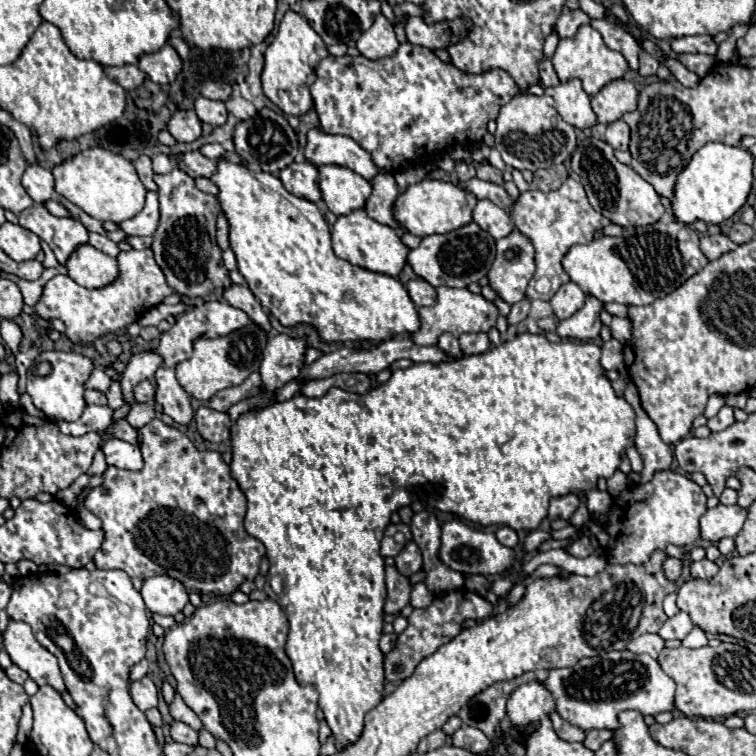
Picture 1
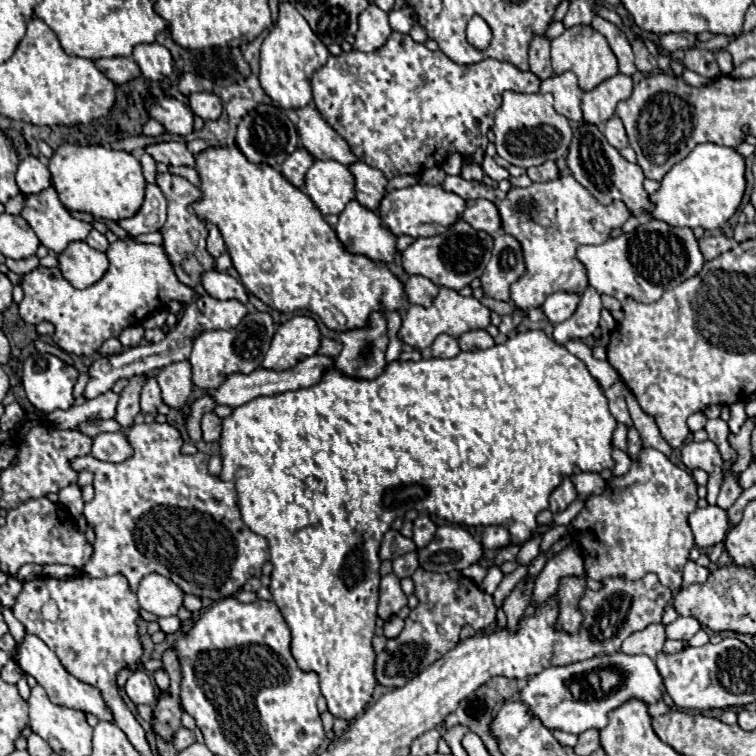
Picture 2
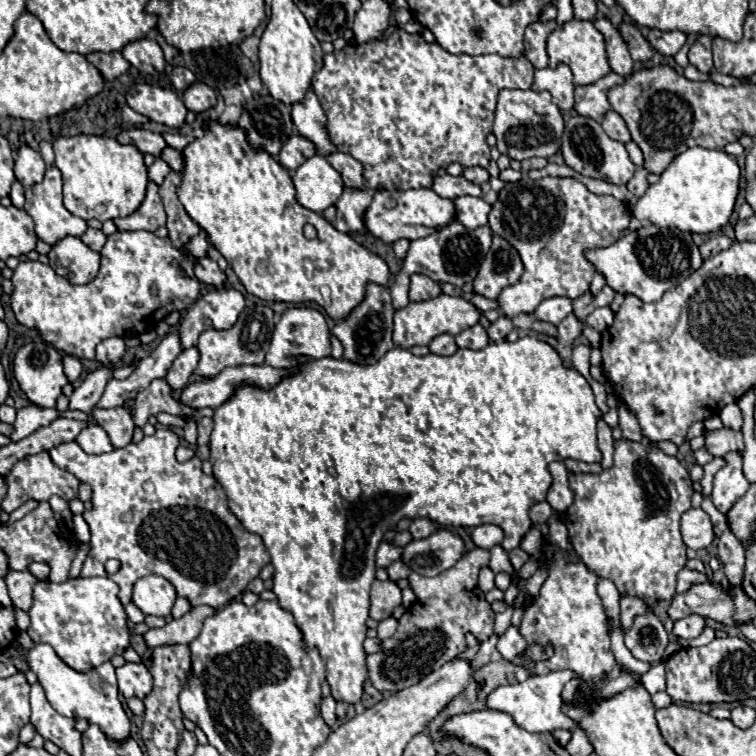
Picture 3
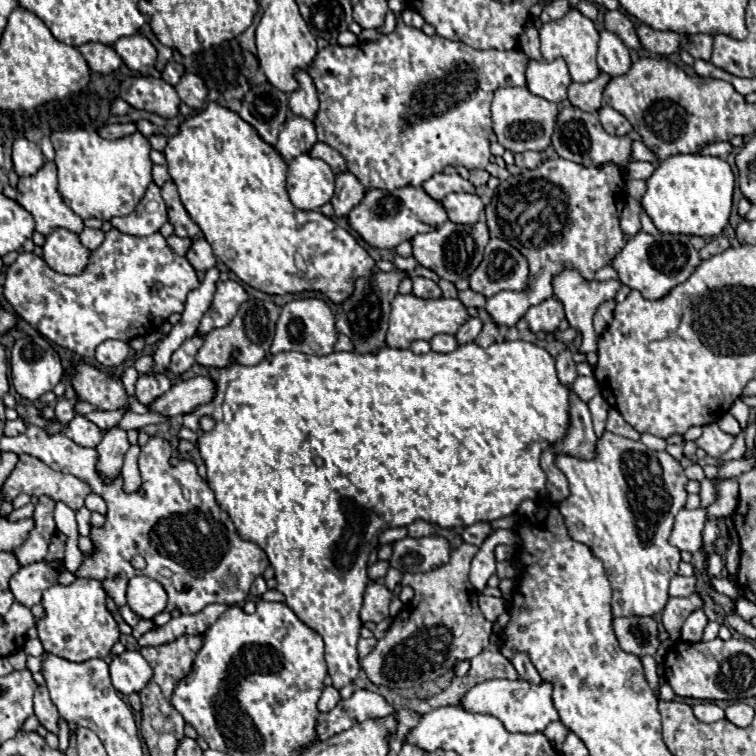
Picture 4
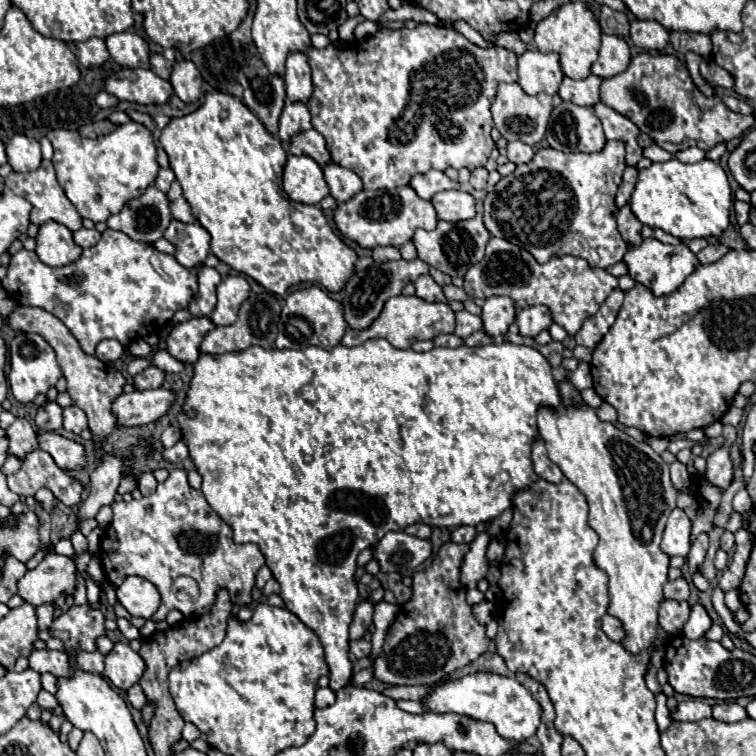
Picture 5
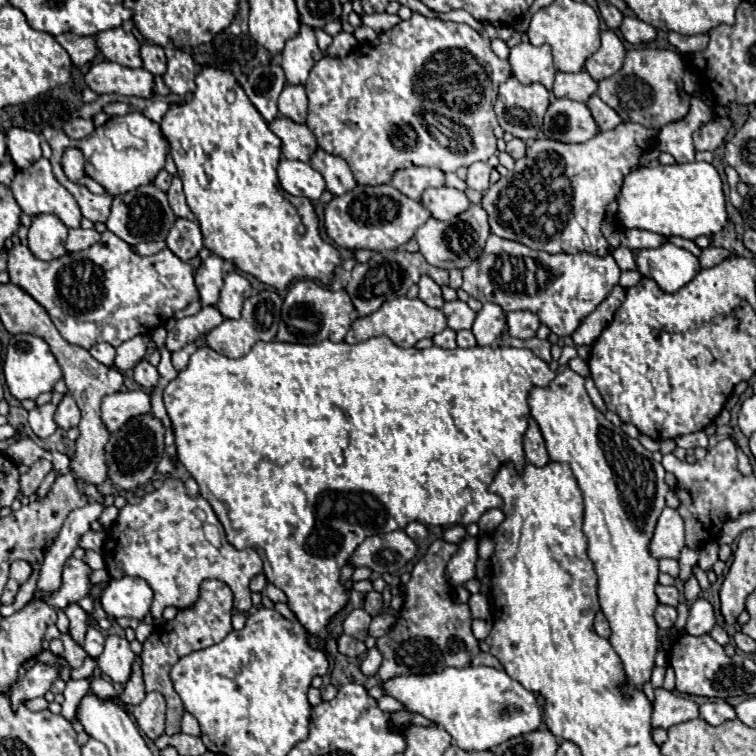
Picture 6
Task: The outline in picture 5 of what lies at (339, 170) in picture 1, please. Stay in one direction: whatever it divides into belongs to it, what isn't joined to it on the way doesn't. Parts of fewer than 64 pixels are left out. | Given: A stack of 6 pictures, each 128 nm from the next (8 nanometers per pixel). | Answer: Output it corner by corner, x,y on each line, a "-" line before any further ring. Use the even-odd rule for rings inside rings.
290,154
284,166
284,192
294,202
318,204
330,194
330,188
316,160
310,156

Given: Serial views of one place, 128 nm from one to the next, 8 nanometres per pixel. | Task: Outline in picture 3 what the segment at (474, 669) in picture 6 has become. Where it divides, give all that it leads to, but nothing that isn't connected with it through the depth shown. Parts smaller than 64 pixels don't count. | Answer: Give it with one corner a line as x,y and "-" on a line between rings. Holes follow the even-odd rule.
558,670
558,672
548,672
544,676
540,674
532,674
526,682
518,682
518,684
508,684
508,686
500,686
496,688
490,696
486,706
494,708
494,710
502,710
514,716
516,724
528,732
554,732
558,728
562,730
574,730
578,724
576,720
572,720
570,716
566,716
562,712
564,700
562,700
562,688
568,680
572,678
580,678
576,672
572,670

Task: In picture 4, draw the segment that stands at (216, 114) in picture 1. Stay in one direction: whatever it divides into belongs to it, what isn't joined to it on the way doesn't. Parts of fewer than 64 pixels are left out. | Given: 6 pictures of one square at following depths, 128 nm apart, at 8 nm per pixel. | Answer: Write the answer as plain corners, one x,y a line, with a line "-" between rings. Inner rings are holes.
184,74
176,86
176,92
178,92
180,100
194,110
200,110
208,96
208,88
206,88
204,80
196,74

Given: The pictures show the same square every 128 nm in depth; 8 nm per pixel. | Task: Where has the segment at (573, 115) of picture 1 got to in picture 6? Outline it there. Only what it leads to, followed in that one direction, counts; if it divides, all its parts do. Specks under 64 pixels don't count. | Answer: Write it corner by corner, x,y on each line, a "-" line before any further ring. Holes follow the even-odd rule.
522,42
514,48
510,48
510,66
514,78
518,78
522,84
542,84
552,92
552,84
556,78
556,68
552,62
552,48
548,44
544,46
532,46
530,42

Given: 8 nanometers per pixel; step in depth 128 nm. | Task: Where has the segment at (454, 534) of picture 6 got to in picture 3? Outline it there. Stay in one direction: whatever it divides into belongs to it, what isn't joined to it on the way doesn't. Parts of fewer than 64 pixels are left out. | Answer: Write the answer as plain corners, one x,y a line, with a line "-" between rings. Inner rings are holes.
482,524
478,528
474,528
472,532
472,540
478,548
484,548
484,550
490,550
492,546
496,544
502,544
504,540
504,532
500,526
494,526
494,524

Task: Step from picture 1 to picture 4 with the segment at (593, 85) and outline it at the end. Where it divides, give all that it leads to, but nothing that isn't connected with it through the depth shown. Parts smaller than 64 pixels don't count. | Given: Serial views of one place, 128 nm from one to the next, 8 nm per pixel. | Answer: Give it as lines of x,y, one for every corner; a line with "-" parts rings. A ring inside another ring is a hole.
570,10
564,18
548,22
540,28
540,42
542,42
542,56
552,62
556,58
564,58
570,70
570,76
574,82
590,82
600,74
600,68
596,64
596,52
598,52
598,30
594,22
586,16
582,16
578,10

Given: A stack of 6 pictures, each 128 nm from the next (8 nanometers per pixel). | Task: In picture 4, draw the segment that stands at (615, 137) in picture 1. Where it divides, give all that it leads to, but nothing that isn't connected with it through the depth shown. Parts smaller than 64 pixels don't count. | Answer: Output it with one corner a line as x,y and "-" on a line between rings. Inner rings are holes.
610,106
600,108
600,122
602,122
604,130
608,134
612,134
612,136
624,136
624,134
628,134
632,130
630,122

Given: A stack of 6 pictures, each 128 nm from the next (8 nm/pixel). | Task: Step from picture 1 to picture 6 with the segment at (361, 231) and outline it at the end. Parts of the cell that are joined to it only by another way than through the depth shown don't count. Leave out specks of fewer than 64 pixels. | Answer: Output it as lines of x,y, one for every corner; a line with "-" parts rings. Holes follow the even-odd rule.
316,150
316,154
312,156
310,164
324,176
326,180
326,188
334,194
334,196
342,196
344,192
350,192
356,186
356,180
348,168
348,164
332,154
326,154
324,150

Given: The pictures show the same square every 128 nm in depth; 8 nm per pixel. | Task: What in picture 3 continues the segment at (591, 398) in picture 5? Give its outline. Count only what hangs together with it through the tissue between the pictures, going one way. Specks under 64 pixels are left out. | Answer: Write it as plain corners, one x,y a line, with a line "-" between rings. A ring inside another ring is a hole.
600,420
598,422
598,448
600,448
600,452
602,452
602,468
604,470
608,470
608,468
612,468
612,464
614,464
614,438
612,438
612,428
604,422
604,420

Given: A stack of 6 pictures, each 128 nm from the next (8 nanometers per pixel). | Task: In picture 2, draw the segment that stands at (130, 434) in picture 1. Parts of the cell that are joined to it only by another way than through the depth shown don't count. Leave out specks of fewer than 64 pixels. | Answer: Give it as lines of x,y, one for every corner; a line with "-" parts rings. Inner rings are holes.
94,420
94,422
86,422
80,426
80,432
88,434
88,436
98,436
102,432
122,432
120,424
116,424
116,420

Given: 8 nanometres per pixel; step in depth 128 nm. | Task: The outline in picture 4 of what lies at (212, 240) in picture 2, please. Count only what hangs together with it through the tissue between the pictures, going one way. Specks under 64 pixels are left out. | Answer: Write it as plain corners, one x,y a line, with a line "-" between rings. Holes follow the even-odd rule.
170,236
170,238
168,238
168,246
170,246
176,254
186,256
186,252
188,252
190,246
192,246
192,240
190,240
190,238
180,238
180,236

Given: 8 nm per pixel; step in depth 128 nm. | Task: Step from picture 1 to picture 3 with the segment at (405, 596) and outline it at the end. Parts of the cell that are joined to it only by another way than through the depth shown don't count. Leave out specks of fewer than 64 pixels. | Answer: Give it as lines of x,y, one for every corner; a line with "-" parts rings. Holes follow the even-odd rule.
374,580
372,592
370,592
370,618
380,622
392,616
394,608
400,604
402,604
402,590
398,588
396,582

